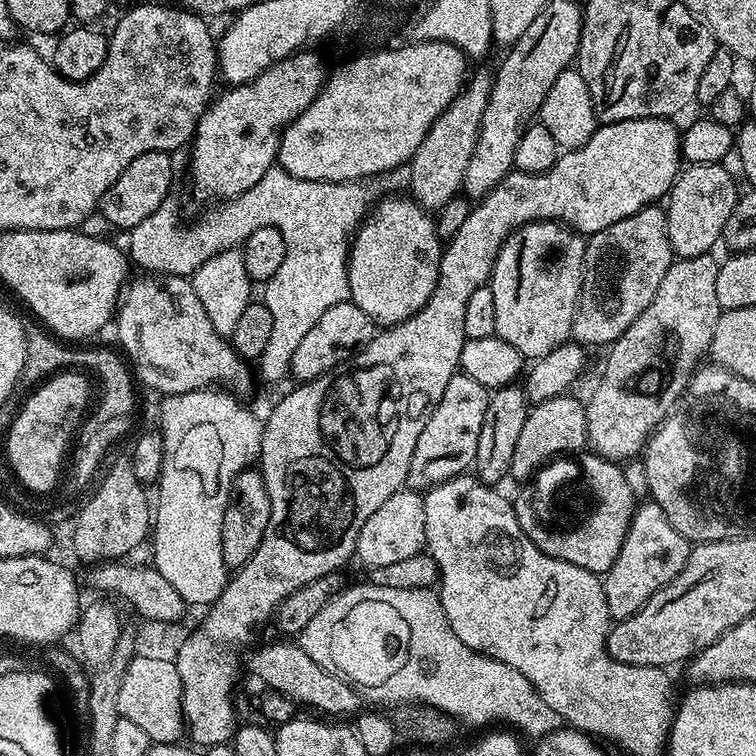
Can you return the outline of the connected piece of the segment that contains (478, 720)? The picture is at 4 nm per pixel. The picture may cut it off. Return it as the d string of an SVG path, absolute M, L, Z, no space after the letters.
M367 582L345 587L334 599L326 602L314 618L306 625L298 637L298 643L322 670L342 678L351 688L356 689L365 701L377 700L380 704L408 704L407 706L427 706L451 716L453 721L464 724L492 724L488 726L511 726L521 728L528 736L539 738L548 736L561 727L559 716L546 706L542 694L534 690L532 683L514 666L498 662L475 652L450 626L440 605L440 597L430 588L398 590L389 584Z

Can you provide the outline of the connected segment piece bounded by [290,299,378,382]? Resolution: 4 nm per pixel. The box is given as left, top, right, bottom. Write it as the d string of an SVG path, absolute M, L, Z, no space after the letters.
M351 299L344 300L338 306L330 306L330 310L326 310L326 314L322 314L322 318L318 318L318 322L310 326L306 338L298 342L298 350L292 355L291 375L296 375L295 379L303 382L318 378L332 368L341 367L357 352L361 352L376 337L377 331L377 324L363 310L358 310Z

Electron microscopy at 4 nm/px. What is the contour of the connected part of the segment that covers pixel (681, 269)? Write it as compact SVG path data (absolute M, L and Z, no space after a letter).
M688 254L673 259L666 270L666 278L662 278L662 286L658 286L658 294L654 294L654 302L650 302L650 306L646 306L646 310L638 314L638 318L607 349L608 361L604 364L600 385L586 400L590 429L588 444L595 455L617 462L625 462L631 456L639 457L660 423L673 415L675 408L672 407L679 402L680 395L689 391L692 373L709 355L714 326L718 326L722 311L714 286L714 282L718 282L719 269L720 264L712 254Z

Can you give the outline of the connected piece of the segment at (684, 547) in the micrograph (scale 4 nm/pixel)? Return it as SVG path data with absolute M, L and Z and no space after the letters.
M641 503L632 514L630 530L622 542L622 550L618 550L618 558L614 558L614 566L602 576L609 617L613 621L625 620L642 610L662 586L678 578L682 566L686 566L689 551L690 542L670 526L666 514L662 514L662 506Z

